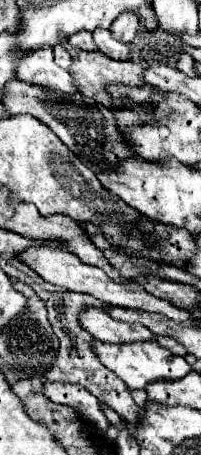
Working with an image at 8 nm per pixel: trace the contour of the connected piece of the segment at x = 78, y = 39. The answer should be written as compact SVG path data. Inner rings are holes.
M87 30L73 34L73 36L69 38L69 44L71 44L73 48L79 48L79 50L91 50L91 52L97 50L97 44L93 42L91 32L87 32Z

